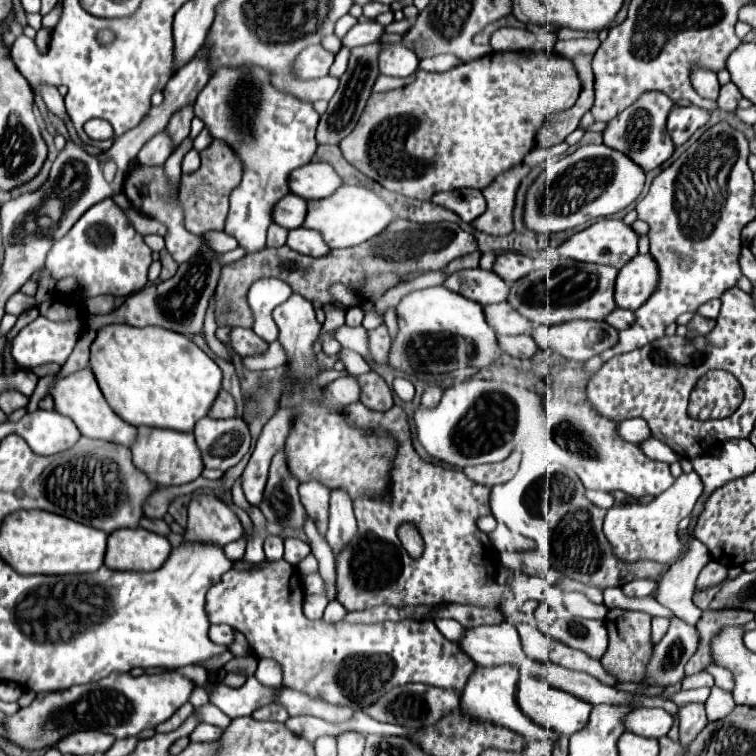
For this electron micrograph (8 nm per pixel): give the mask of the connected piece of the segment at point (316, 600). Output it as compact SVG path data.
M311 594L311 596L305 596L303 612L305 612L305 616L323 616L323 610L325 610L327 604L329 604L327 596Z

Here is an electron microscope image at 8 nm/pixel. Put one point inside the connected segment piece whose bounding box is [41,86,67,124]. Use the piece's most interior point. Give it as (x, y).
(54, 100)

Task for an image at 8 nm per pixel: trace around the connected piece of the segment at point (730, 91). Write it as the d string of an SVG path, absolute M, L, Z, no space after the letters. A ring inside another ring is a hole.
M727 82L725 86L721 86L721 92L719 92L719 98L717 98L717 104L721 110L727 110L727 112L733 112L737 108L737 102L741 100L741 94L737 92L737 86L733 82Z

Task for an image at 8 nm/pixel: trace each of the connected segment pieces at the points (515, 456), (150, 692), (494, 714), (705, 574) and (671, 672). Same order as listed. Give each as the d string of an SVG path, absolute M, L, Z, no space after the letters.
M511 452L511 456L505 458L503 462L487 464L487 466L465 466L463 472L473 482L479 482L485 486L497 486L497 484L509 482L517 474L519 462L521 462L521 452Z
M173 670L153 676L111 672L105 680L99 682L73 686L61 692L39 694L31 706L21 708L17 714L9 716L5 728L9 732L9 742L23 750L53 748L55 742L79 730L99 730L115 738L137 736L139 732L155 728L157 724L171 718L175 710L189 700L193 688L193 680Z
M475 664L473 676L469 676L467 686L461 694L461 710L463 714L477 718L477 720L485 720L485 722L493 722L499 726L505 726L509 730L519 732L525 738L533 738L533 740L541 740L547 738L547 730L541 728L539 724L531 722L519 708L515 702L515 688L517 688L517 680L519 680L519 672L515 666L511 664L499 664L499 666L479 666Z
M715 560L709 563L701 570L695 584L695 590L703 590L711 586L716 586L727 577L728 568L719 564Z
M671 616L671 626L669 626L667 634L655 646L653 658L651 658L649 668L647 668L647 680L645 680L645 684L651 682L651 686L669 686L669 684L679 682L683 678L683 666L697 652L697 646L699 646L699 632L697 632L697 628L685 624L677 616Z

